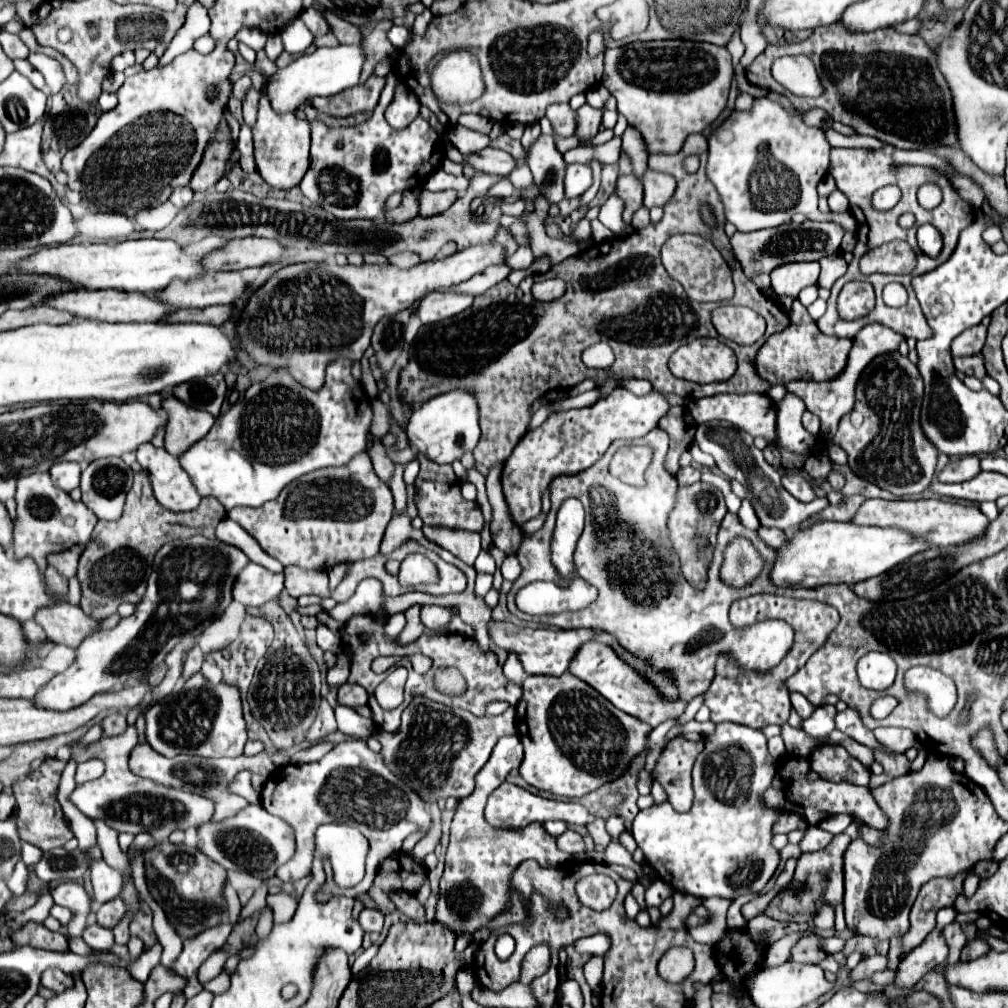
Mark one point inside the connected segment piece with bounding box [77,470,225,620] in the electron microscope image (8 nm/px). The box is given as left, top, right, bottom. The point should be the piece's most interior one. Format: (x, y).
(115, 567)

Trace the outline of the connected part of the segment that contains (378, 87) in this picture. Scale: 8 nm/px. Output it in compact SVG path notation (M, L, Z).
M371 74L365 84L359 84L355 88L349 88L347 92L335 94L335 96L315 98L311 102L311 106L317 112L325 112L335 118L347 118L357 112L369 112L375 108L383 86L385 86L385 78Z

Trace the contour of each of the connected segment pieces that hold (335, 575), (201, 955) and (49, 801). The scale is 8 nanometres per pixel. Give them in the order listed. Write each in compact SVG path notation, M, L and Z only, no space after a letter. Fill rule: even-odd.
M339 564L339 566L333 566L331 570L327 570L329 572L329 586L331 588L335 588L341 580L343 580L343 576L347 574L347 564Z
M221 922L213 928L207 928L205 932L187 938L183 944L183 952L181 956L175 960L173 964L173 972L177 976L183 976L187 980L187 988L183 990L183 994L187 998L199 994L203 990L203 986L197 980L197 968L219 948L223 948L223 944L227 942L229 934L233 930L233 924L229 922Z
M45 760L31 776L13 784L13 790L15 790L15 796L17 796L17 828L19 828L19 834L25 842L37 846L43 852L49 852L53 848L61 848L61 846L65 846L67 840L73 838L73 832L65 822L61 806L55 800L55 792L59 788L59 778L61 778L63 768L65 768L65 762Z

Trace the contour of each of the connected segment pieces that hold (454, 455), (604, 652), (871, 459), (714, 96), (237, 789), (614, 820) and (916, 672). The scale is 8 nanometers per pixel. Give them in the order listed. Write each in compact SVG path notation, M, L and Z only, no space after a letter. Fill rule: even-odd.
M457 388L445 394L439 394L421 404L419 410L413 410L409 424L405 428L411 446L423 452L429 460L437 464L451 464L461 458L467 450L473 450L479 440L479 406L471 390Z
M591 642L591 644L583 644L583 648L579 650L579 656L575 656L575 660L571 660L571 674L575 674L577 678L581 678L583 682L587 682L589 686L593 686L601 696L605 696L615 708L651 724L653 728L669 718L679 718L683 714L683 710L687 708L689 702L685 700L667 700L649 678L645 678L643 674L639 674L635 668L631 668L629 664L625 664L611 646L603 644L603 642Z
M895 352L879 354L861 374L857 384L857 402L849 416L845 416L839 422L839 430L833 438L837 446L841 446L849 456L849 468L863 476L869 482L877 482L879 488L893 492L895 496L907 496L907 494L921 494L929 488L935 462L937 462L937 450L927 440L923 428L921 428L921 400L923 400L923 380L919 376L919 370L913 362L909 362L907 356Z
M659 40L659 42L635 42L621 48L605 50L605 74L603 86L615 96L617 110L627 118L627 122L641 132L649 154L655 152L679 152L679 144L689 134L703 132L703 128L713 122L727 104L727 96L733 82L731 54L727 48L709 42L689 42L689 40Z
M239 772L229 786L229 792L247 798L251 804L259 802L259 794L255 794L255 790L251 786L251 772Z
M609 816L607 822L605 822L605 826L607 826L607 832L609 832L613 838L619 838L619 834L625 830L623 820L621 820L619 816Z
M917 666L905 674L905 686L911 692L927 694L929 708L935 714L949 714L957 702L955 682L939 670Z

